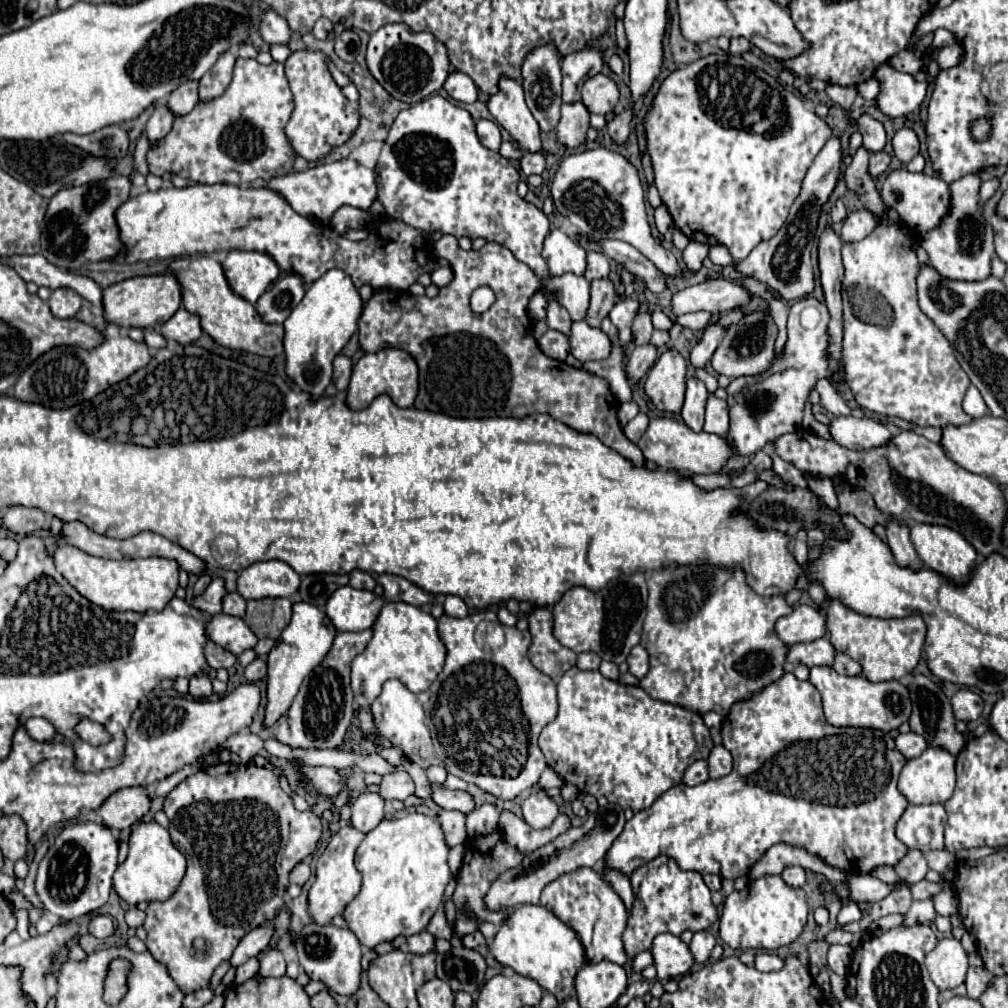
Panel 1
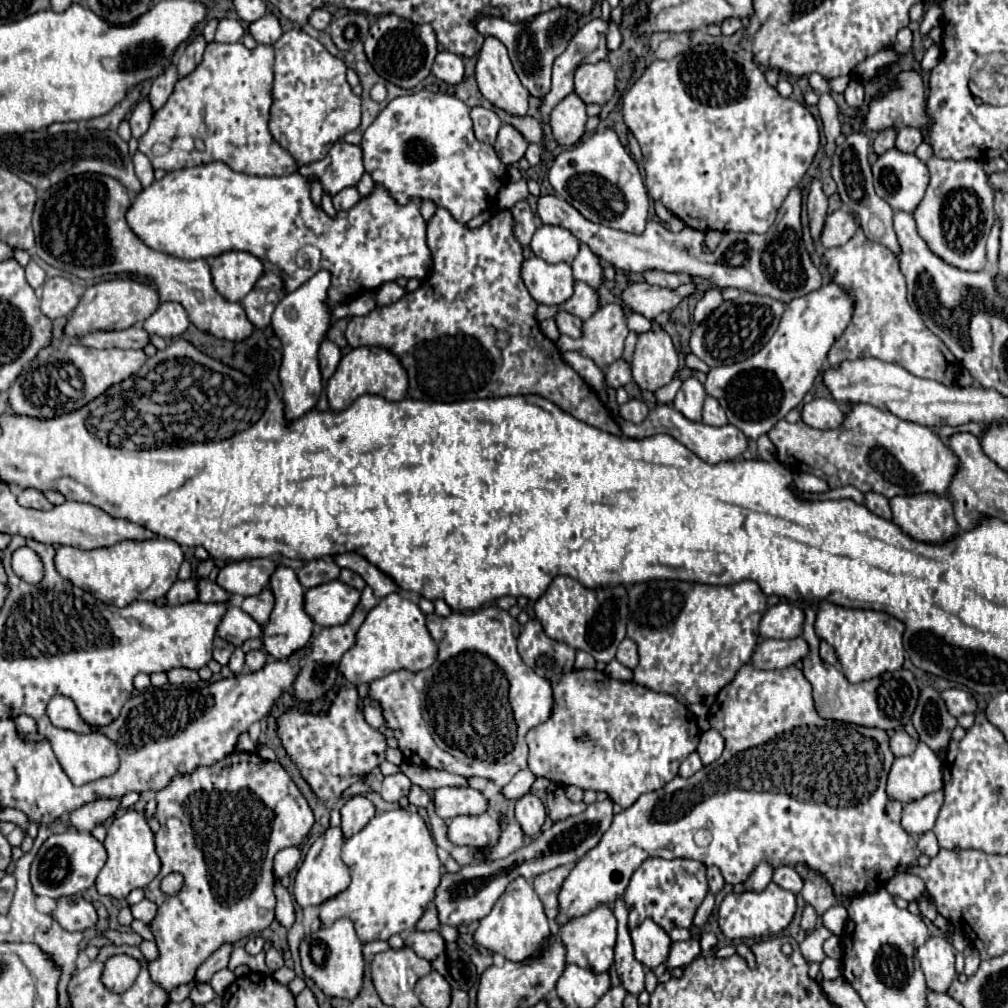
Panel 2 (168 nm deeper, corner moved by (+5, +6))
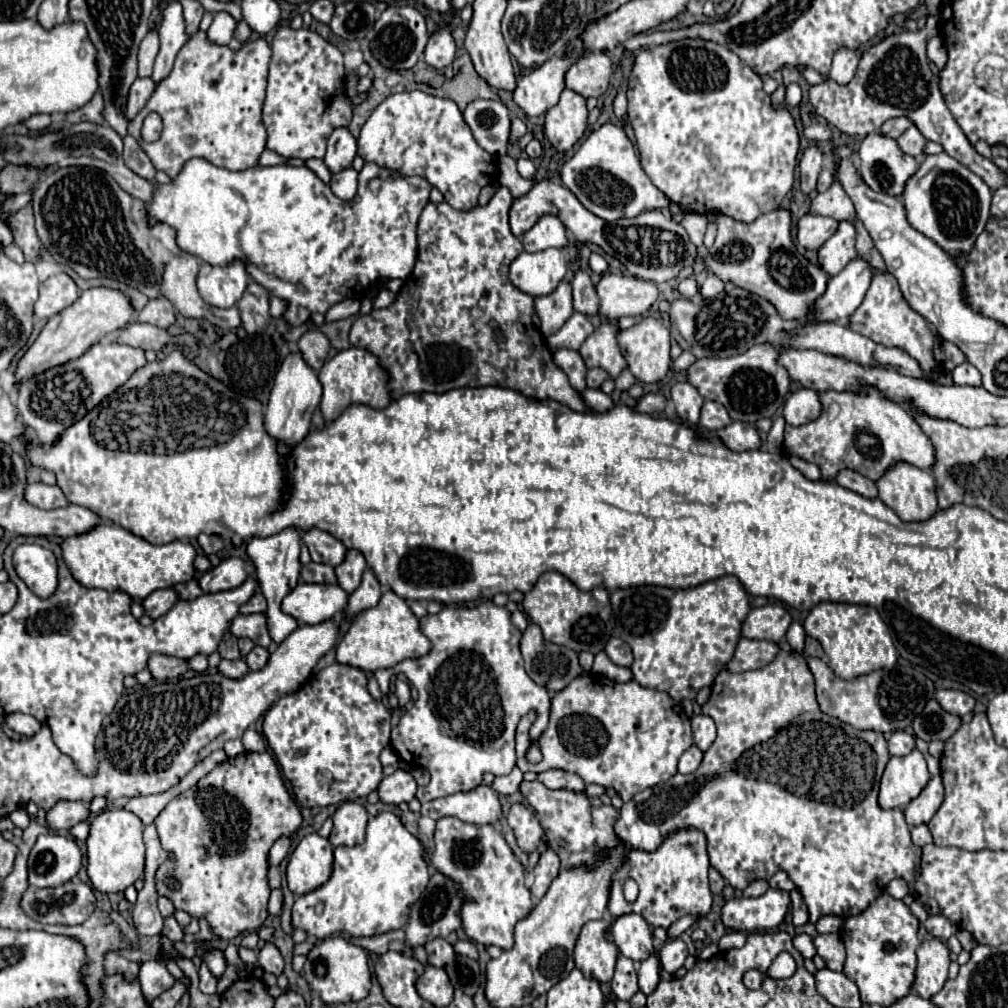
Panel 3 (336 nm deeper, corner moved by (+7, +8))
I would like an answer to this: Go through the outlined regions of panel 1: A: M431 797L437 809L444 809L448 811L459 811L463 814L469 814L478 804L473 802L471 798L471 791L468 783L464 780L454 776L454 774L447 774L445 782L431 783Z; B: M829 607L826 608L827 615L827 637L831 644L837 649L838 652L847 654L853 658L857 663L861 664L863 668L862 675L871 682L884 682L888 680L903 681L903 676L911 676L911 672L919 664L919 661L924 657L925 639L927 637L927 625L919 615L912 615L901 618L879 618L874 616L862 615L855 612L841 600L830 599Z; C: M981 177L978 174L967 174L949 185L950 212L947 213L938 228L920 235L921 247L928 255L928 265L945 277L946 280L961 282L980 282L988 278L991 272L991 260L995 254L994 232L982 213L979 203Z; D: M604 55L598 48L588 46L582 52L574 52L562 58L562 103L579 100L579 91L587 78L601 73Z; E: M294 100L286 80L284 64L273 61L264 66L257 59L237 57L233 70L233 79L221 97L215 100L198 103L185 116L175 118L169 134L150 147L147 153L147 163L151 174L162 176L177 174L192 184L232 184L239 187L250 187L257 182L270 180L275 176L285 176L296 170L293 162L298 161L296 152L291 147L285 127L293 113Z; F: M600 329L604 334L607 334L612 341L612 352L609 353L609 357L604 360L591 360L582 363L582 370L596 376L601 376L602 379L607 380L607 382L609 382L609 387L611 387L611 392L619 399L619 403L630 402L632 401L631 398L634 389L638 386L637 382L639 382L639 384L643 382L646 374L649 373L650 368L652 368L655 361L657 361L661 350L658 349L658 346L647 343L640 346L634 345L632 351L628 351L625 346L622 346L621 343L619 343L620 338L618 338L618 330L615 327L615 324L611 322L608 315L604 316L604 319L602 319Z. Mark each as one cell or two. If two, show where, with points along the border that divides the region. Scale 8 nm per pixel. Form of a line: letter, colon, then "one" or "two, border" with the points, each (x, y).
A: two, border (441, 784), (451, 789), (468, 791)
B: one
C: one
D: one
E: one
F: two, border (630, 351), (625, 370), (628, 379), (636, 386)

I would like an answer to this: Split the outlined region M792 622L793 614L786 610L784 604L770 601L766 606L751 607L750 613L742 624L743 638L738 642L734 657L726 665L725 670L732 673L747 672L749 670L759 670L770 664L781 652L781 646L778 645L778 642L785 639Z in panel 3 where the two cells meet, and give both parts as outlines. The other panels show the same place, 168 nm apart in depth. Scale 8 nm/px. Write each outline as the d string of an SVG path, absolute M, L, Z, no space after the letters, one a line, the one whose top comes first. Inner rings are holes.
M770 601L766 606L751 607L750 613L742 624L742 635L751 640L771 640L779 642L785 639L793 622L793 614L784 604Z
M741 638L734 657L726 665L725 670L732 673L759 670L774 661L781 652L781 646L771 640L751 640Z

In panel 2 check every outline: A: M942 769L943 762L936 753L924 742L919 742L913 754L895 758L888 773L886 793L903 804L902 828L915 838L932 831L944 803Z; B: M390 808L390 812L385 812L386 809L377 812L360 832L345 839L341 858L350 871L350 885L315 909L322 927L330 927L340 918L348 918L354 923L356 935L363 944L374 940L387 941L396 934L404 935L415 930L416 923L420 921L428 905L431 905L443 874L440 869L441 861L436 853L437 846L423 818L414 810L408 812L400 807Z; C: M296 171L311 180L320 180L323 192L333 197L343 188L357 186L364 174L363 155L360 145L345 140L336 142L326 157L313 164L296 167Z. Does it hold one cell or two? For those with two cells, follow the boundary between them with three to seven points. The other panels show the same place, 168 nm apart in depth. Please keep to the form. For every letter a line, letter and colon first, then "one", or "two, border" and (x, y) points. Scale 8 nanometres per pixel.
A: two, border (942, 790), (931, 791), (918, 799), (907, 801), (903, 805)
B: one
C: one

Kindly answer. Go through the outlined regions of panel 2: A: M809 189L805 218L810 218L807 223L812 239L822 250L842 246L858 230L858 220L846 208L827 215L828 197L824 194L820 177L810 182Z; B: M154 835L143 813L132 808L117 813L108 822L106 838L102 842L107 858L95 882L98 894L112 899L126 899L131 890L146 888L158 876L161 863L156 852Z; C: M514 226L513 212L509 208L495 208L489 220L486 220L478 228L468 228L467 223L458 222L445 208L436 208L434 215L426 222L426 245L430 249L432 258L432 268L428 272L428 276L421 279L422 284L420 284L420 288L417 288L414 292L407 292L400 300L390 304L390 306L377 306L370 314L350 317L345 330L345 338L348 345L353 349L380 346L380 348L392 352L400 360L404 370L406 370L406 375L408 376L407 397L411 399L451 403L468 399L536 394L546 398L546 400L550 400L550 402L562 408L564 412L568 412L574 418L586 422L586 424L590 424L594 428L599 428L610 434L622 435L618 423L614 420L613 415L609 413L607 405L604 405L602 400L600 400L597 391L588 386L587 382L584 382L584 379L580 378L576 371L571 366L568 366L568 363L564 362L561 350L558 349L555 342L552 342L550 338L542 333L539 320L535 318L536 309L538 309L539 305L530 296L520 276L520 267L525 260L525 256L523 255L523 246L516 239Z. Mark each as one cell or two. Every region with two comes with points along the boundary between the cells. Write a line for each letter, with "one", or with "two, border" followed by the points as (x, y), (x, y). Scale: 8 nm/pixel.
A: two, border (827, 215), (823, 220), (819, 233), (818, 241), (820, 246)
B: one
C: one

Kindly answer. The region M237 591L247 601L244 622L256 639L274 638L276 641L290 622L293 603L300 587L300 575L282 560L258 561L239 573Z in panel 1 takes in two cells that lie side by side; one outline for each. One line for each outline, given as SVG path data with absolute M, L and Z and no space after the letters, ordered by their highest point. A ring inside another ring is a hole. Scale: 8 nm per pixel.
M282 560L258 561L239 573L237 591L246 601L261 598L295 598L300 575Z
M290 597L249 600L244 622L256 639L274 638L277 641L290 622L294 602Z

